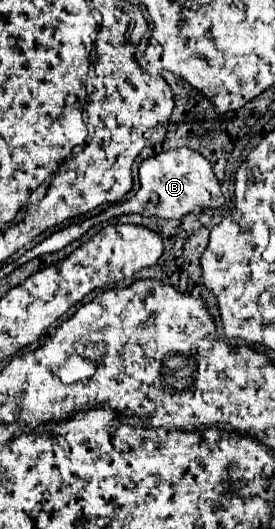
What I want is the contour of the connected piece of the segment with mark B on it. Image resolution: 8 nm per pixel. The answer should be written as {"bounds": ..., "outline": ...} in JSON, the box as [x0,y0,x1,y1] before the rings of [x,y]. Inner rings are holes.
{"bounds":[125,148,225,218],"outline":[[[177,148],[143,160],[139,166],[139,184],[141,186],[135,196],[125,202],[125,210],[129,214],[181,218],[191,214],[193,210],[219,208],[225,202],[211,164],[191,148]]]}

